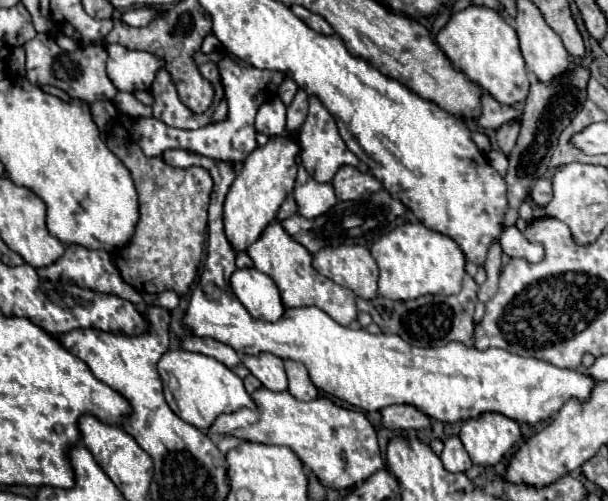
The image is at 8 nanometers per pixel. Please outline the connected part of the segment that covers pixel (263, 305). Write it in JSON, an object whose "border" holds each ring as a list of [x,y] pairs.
{"border":[[[257,268],[235,270],[231,276],[231,288],[253,318],[277,322],[285,312],[275,282]]]}

